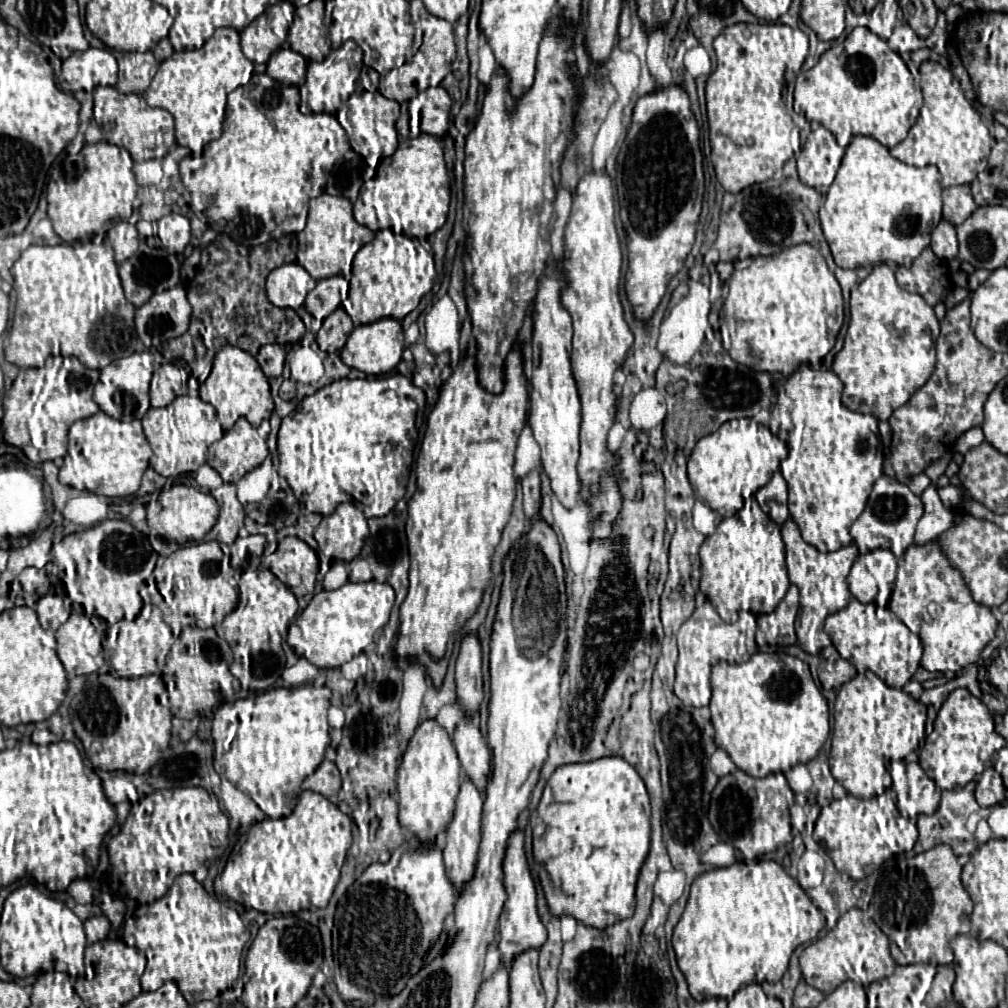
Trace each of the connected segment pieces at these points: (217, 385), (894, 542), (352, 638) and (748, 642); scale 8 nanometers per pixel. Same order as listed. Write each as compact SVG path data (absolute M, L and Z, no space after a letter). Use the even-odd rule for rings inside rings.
M224 346L214 356L212 372L206 378L206 382L200 386L200 398L216 408L218 420L224 430L230 430L240 416L244 416L254 428L258 428L260 422L270 418L274 410L274 402L270 396L270 384L264 372L260 370L256 358L236 346Z
M882 476L874 484L874 490L868 498L864 512L850 526L850 534L852 534L854 544L858 546L860 554L866 554L866 548L868 550L890 548L894 552L894 556L900 558L906 552L906 548L912 544L914 530L916 530L916 524L922 518L922 514L924 514L924 506L920 502L920 498L908 486L902 486L894 478ZM864 540L866 540L866 546L864 546Z
M346 582L338 590L324 590L316 594L302 614L290 624L286 642L296 652L296 656L306 658L314 666L338 668L358 656L370 642L374 642L374 634L388 624L392 604L394 590L386 582Z
M710 602L696 608L694 614L682 624L678 632L678 650L680 660L676 664L676 682L674 694L686 706L708 706L710 702L710 670L718 660L726 660L732 664L746 662L756 651L755 633L757 629L756 616L750 612L741 612L736 622L724 622L716 608Z

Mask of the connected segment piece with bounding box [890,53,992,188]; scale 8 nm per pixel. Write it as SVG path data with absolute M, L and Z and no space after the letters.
M902 53L901 57L924 94L924 104L916 124L908 132L908 138L890 148L890 154L912 166L938 166L944 188L970 184L986 169L986 158L992 148L992 136L988 128L982 124L976 108L966 100L958 80L948 68L938 62L924 62L916 67L910 53Z

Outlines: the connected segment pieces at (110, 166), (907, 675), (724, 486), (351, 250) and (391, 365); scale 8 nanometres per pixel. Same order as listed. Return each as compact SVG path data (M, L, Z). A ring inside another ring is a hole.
M104 140L92 146L86 144L84 157L81 151L77 155L68 154L63 161L63 169L70 182L50 180L46 198L48 218L54 224L54 232L64 242L74 242L88 234L98 234L102 226L110 220L130 218L138 186L132 172L132 158L124 148L108 144Z
M891 591L889 594L878 592L874 602L867 604L862 604L856 598L852 598L846 608L842 608L840 612L830 614L826 618L824 632L830 636L832 644L840 652L840 656L850 660L856 666L858 673L872 670L888 686L902 688L912 678L914 670L920 666L922 642L891 611L889 607L890 597Z
M736 418L724 422L714 434L698 440L688 458L688 480L696 496L716 510L720 516L734 516L742 508L744 500L752 498L758 489L766 485L772 474L786 458L788 446L774 436L768 426L758 424L754 418ZM762 456L762 464L758 462ZM744 476L746 482L744 485ZM720 508L720 510L718 510Z
M320 194L310 200L308 222L302 232L297 234L297 263L314 278L322 280L328 276L340 278L340 292L348 292L349 280L352 276L354 254L368 242L372 242L374 232L366 226L360 226L352 216L352 204L348 198Z
M382 318L382 320L376 320L372 324L364 324L364 326L354 328L354 332L350 334L340 356L342 356L342 362L350 368L356 368L356 370L366 372L366 374L382 376L382 374L392 372L398 366L398 362L402 360L402 352L404 352L402 324L394 318Z

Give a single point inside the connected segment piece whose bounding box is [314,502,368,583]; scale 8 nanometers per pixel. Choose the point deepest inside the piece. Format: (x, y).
(340, 536)

